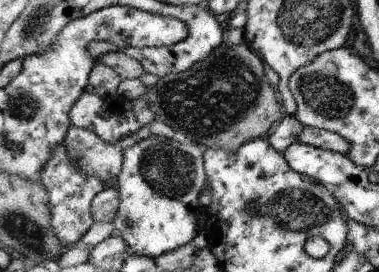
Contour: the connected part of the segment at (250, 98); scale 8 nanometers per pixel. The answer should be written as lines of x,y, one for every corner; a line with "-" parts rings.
225,42
215,48
208,60
148,86
145,97
157,118
177,129
181,138
204,144
208,149
235,153
244,143
264,137
270,126
282,118
276,92
264,78
258,55
246,42
240,45

